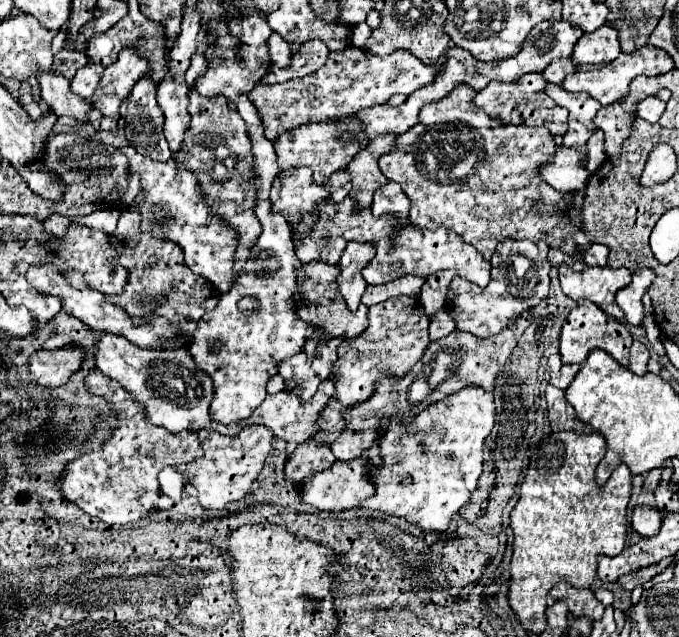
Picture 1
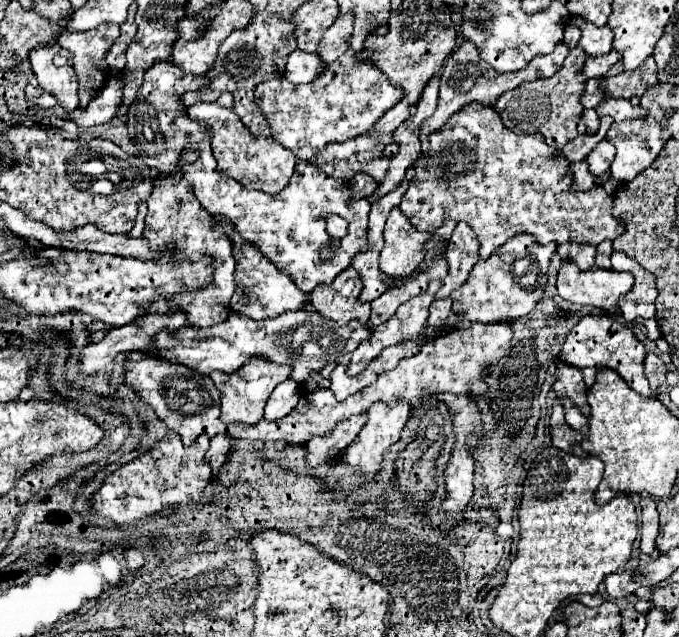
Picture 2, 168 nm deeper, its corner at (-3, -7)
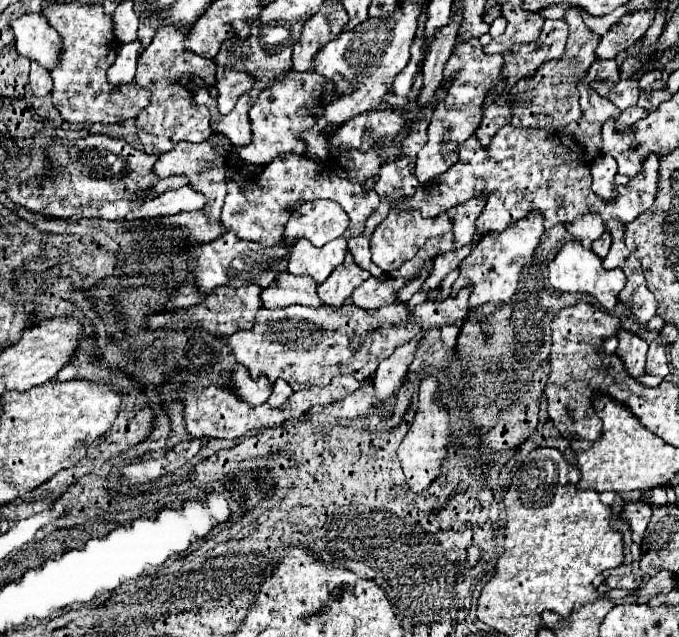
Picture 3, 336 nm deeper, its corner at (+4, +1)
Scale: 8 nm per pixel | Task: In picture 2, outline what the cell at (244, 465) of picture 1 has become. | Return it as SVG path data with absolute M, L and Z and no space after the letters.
M217 434L217 436L211 438L211 448L209 448L209 452L205 454L205 458L209 460L209 464L211 464L211 468L213 468L213 476L215 476L215 474L223 468L223 464L227 462L231 444L233 444L233 438L223 436L223 434Z

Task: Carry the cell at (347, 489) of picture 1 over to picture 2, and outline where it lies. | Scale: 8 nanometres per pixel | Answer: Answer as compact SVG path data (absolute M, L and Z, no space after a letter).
M399 400L397 404L381 404L381 402L373 404L367 410L367 416L369 416L367 424L359 432L359 436L343 450L341 460L345 464L349 464L351 468L361 468L367 478L373 478L375 472L381 468L381 460L383 460L383 454L387 452L387 448L399 440L399 434L401 434L405 422L409 420L409 412L411 412L411 406L405 404L405 400Z

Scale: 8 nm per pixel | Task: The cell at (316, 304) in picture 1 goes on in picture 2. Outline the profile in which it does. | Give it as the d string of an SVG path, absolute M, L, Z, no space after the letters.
M349 266L333 280L333 284L317 286L311 292L311 304L319 314L335 320L339 326L349 324L349 320L353 319L359 320L363 326L369 326L371 306L369 302L359 302L361 288L363 284L357 270Z

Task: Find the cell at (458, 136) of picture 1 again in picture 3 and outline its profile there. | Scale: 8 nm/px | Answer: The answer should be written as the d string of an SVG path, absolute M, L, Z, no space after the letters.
M506 124L506 128L500 128L494 134L488 148L484 148L472 134L464 144L458 146L456 154L456 164L452 164L434 180L420 184L414 196L396 200L392 210L420 210L422 216L428 218L482 196L486 200L486 206L478 216L476 228L480 234L490 234L502 232L512 222L522 220L532 212L540 212L544 216L546 230L556 224L574 222L588 212L600 214L604 222L614 218L628 224L630 220L636 220L636 216L646 212L656 196L658 156L648 156L644 160L642 172L638 172L638 176L628 184L618 186L618 196L614 200L602 200L590 190L592 176L588 164L576 152L566 148L562 140L558 140L558 134L550 136L550 132L538 128L514 128Z

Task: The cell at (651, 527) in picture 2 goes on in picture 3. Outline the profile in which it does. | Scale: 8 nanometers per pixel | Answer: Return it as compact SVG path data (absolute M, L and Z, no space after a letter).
M638 500L638 502L628 502L624 506L624 518L630 520L630 528L632 528L632 540L634 544L642 542L642 536L646 532L646 526L650 522L652 516L652 506Z

